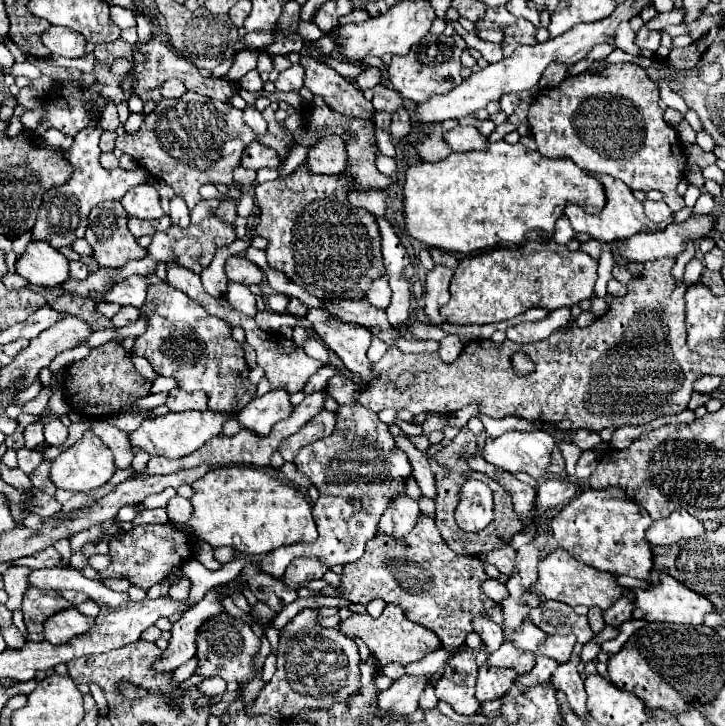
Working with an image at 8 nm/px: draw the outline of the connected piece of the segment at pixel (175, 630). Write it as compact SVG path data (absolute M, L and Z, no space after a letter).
M212 588L196 606L188 608L182 618L172 624L172 638L168 640L168 648L152 666L156 672L172 672L194 656L194 634L198 634L198 626L202 626L202 622L210 618L210 614L224 610L218 602L224 596L226 594L220 594L216 588Z

